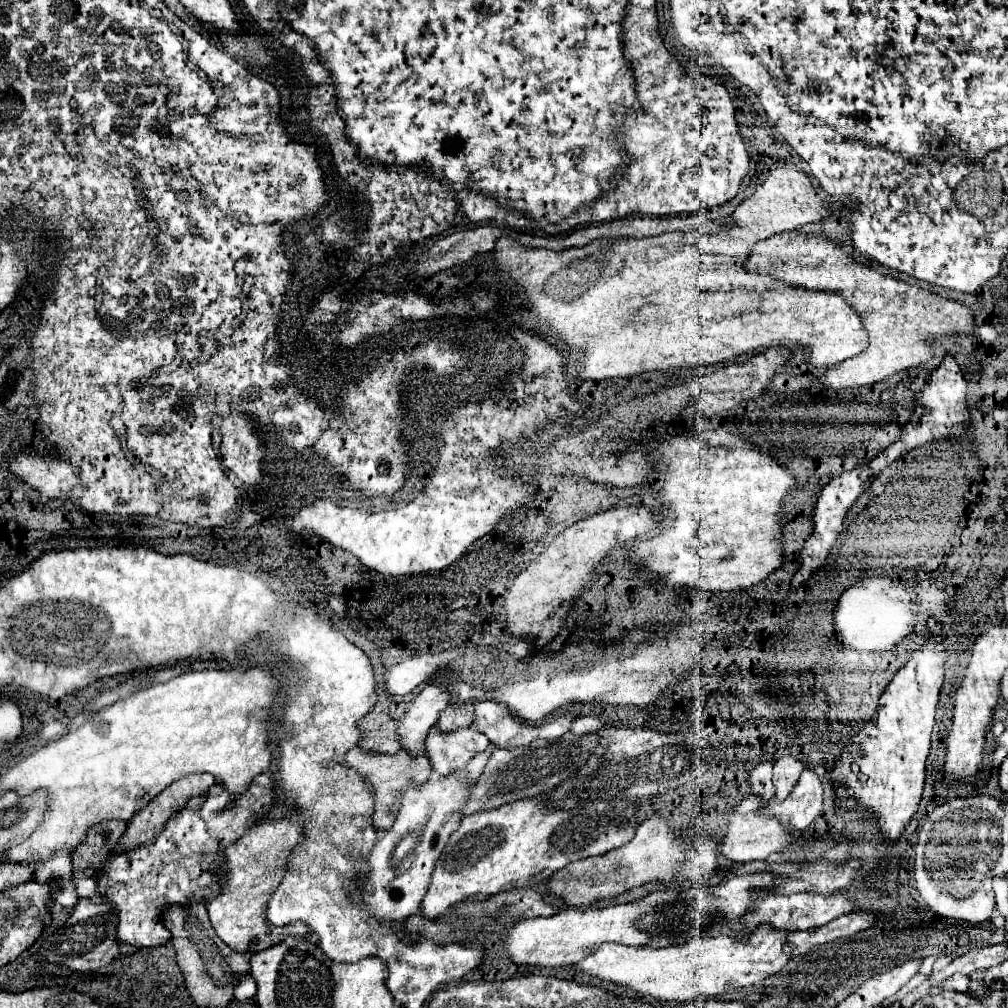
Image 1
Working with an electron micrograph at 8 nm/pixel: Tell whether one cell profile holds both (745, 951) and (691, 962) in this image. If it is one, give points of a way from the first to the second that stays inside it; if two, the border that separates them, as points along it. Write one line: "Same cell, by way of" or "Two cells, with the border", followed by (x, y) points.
Same cell, by way of (730, 960)

